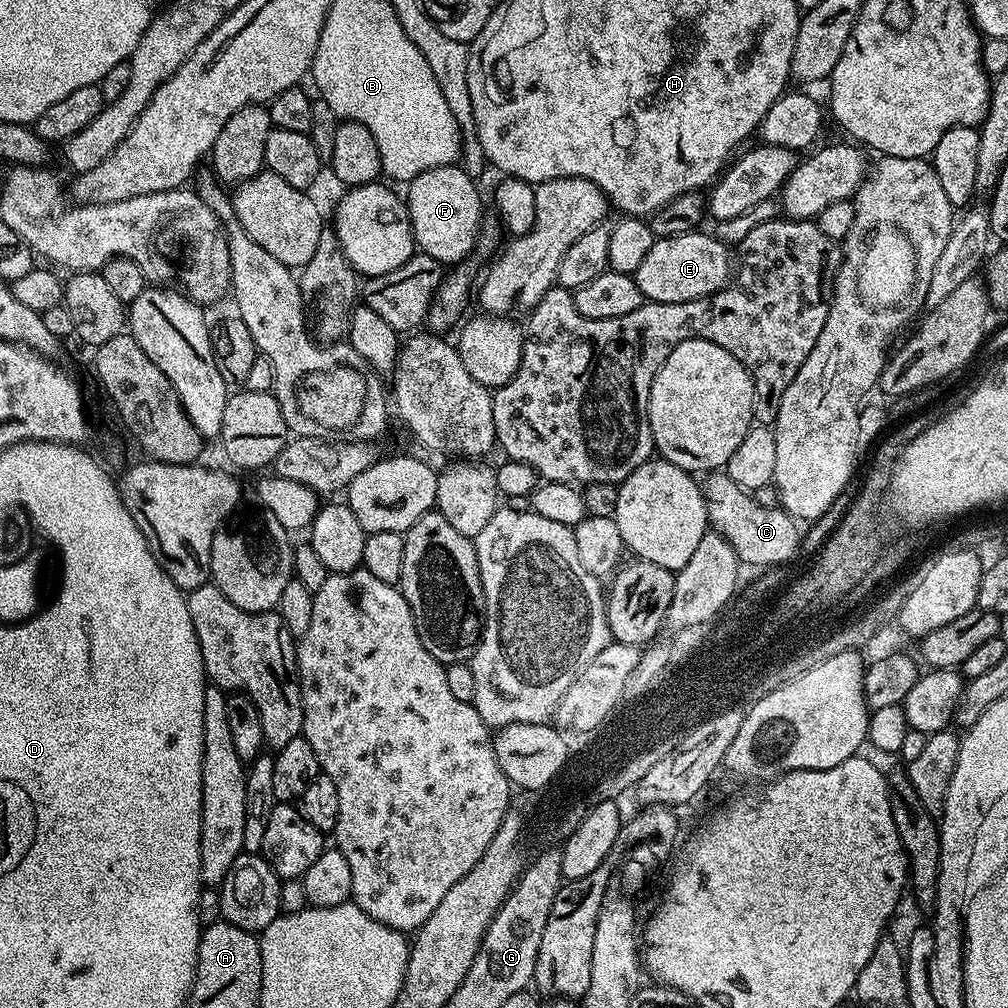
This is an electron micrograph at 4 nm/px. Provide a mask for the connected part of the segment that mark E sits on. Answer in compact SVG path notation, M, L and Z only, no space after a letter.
M704 230L684 232L681 236L661 236L656 239L654 246L650 246L646 258L642 258L642 266L638 266L634 274L636 285L638 290L642 290L645 301L653 304L690 302L694 298L709 296L724 287L734 275L734 256L728 252L731 252L729 245L715 234L707 236Z

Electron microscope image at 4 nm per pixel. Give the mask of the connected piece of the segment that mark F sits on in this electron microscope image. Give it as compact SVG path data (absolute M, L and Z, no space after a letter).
M443 164L437 168L427 168L407 181L408 217L412 227L412 239L421 253L436 259L440 265L456 266L472 252L476 236L482 232L480 216L480 192L477 181L472 180L460 166Z

